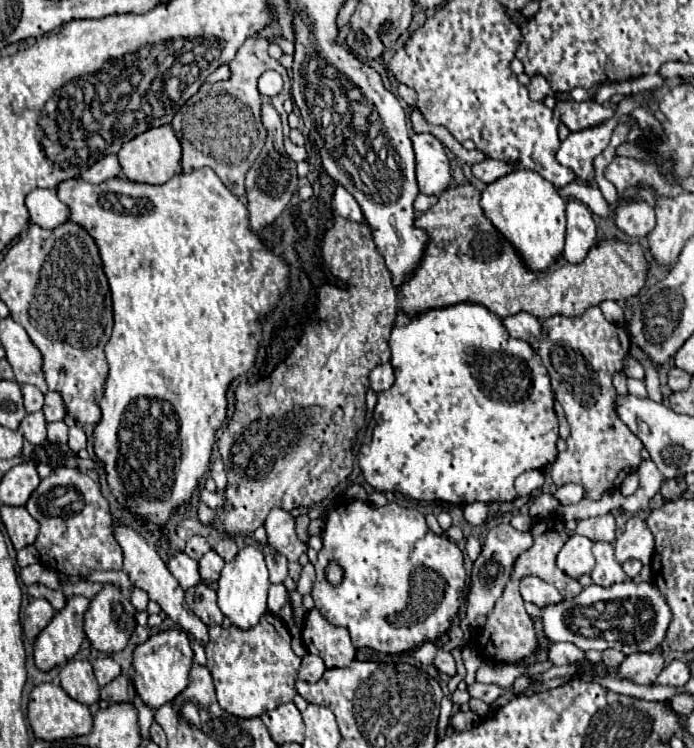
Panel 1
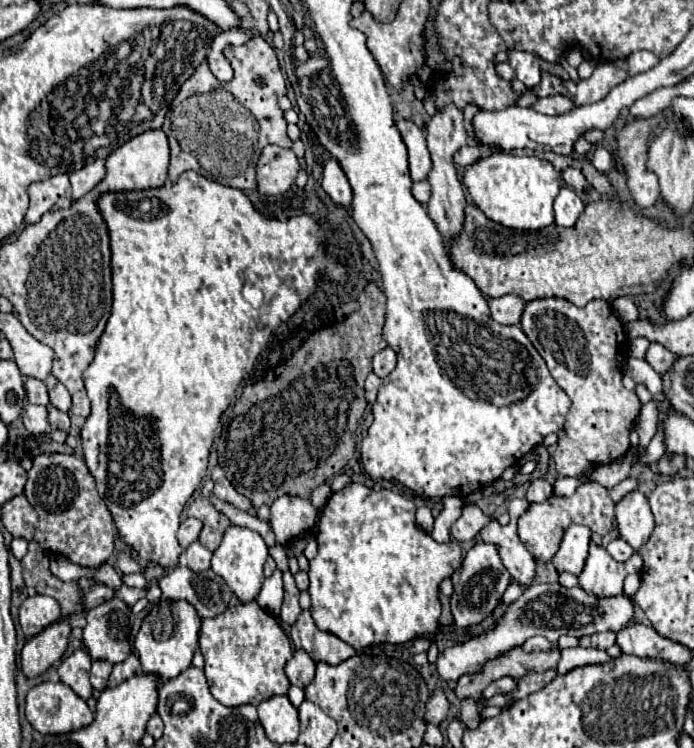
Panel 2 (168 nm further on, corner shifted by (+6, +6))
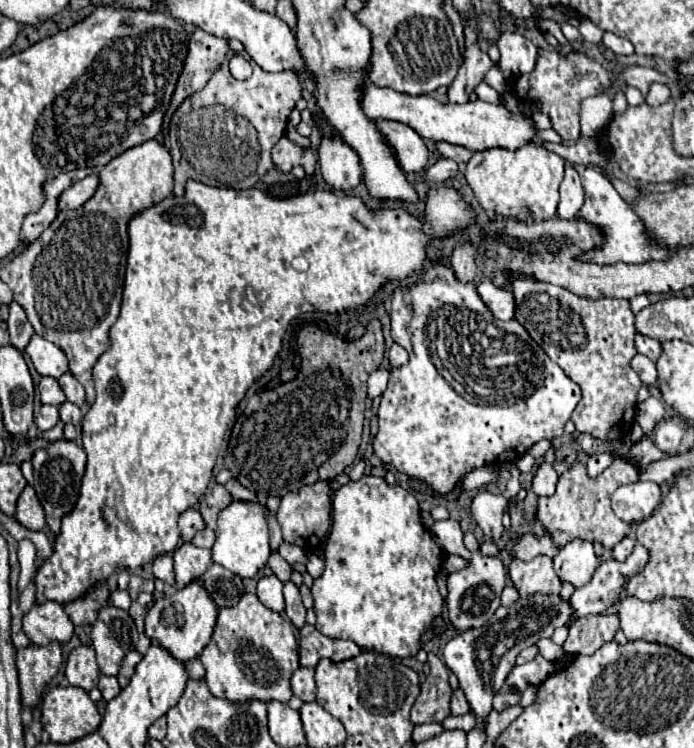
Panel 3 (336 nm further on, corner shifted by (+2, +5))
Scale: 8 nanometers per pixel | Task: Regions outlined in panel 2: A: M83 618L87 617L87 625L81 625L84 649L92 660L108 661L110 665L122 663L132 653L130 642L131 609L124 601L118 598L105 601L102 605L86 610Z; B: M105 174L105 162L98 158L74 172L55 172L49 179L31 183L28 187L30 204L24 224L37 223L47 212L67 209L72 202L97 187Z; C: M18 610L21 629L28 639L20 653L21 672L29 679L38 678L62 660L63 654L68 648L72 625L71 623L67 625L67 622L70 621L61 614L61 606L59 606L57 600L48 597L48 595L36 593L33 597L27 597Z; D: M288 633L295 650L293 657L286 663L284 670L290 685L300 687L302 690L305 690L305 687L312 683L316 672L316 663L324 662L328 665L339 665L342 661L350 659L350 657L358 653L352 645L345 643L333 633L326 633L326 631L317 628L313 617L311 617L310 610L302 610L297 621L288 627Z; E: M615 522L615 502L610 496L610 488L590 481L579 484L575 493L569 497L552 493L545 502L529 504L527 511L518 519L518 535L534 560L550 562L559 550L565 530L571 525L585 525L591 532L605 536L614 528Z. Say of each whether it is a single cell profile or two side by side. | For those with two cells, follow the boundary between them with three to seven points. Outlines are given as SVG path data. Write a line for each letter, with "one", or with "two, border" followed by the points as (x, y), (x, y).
A: one
B: two, border (69, 172), (70, 197), (72, 201)
C: two, border (63, 618), (61, 617), (49, 624), (28, 640)
D: two, border (295, 649), (300, 648), (315, 663)
E: one

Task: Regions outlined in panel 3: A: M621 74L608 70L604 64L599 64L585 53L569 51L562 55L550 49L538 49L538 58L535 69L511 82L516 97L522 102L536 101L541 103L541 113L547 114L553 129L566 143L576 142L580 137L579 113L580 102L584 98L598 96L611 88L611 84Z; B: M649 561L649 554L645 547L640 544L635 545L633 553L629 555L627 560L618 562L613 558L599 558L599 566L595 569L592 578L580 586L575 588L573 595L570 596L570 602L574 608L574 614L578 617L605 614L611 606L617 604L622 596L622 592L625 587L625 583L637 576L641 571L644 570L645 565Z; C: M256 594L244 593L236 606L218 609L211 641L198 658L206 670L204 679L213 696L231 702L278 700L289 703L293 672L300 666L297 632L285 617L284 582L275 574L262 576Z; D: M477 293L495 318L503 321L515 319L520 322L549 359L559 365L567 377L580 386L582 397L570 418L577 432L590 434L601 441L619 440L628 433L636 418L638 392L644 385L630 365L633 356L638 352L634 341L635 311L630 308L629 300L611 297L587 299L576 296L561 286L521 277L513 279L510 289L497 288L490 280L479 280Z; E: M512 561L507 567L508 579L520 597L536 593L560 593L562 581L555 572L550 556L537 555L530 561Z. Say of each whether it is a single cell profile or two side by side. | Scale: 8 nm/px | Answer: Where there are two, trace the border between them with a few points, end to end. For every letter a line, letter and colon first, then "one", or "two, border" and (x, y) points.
A: one
B: one
C: two, border (256, 594), (256, 597), (265, 606), (283, 615)
D: two, border (510, 289), (509, 291), (513, 296), (515, 304), (514, 318)
E: one

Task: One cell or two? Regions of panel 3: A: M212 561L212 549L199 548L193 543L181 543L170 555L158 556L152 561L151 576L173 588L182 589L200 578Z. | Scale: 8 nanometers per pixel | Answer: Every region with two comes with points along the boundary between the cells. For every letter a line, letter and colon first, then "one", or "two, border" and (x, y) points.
A: two, border (171, 554), (173, 570), (176, 586)

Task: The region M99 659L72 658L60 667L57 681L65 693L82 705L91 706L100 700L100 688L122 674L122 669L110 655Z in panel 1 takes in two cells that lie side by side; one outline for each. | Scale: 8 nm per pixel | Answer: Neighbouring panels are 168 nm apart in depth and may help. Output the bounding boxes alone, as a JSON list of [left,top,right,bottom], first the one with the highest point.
[[91,654,122,688],[58,658,100,706]]

